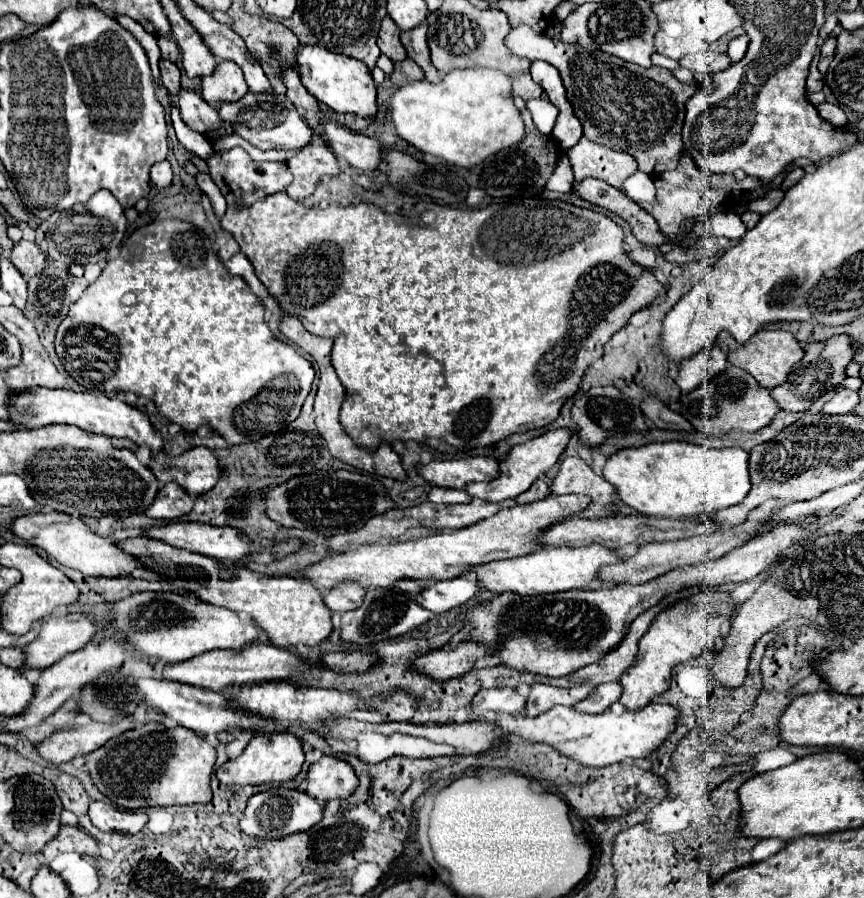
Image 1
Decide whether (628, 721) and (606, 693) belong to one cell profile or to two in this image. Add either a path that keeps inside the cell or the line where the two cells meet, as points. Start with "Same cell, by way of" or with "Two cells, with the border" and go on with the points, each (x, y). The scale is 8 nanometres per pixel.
Two cells, with the border (624, 711), (636, 712), (642, 710), (643, 708), (645, 708), (645, 706), (647, 706), (647, 704), (650, 704), (652, 701), (659, 699)

